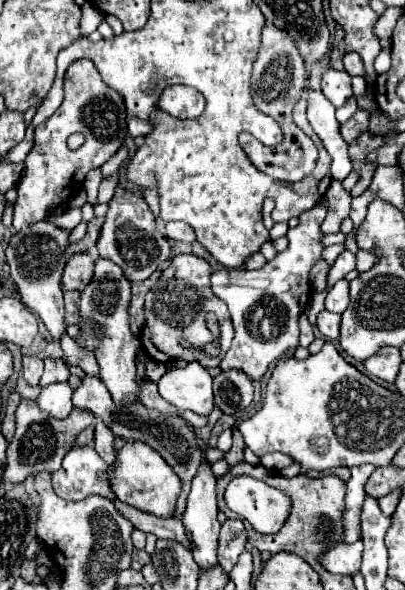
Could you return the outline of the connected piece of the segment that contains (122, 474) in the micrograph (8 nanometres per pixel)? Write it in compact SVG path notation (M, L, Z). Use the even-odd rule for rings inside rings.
M126 442L118 450L114 472L110 476L110 486L112 486L112 492L122 502L142 512L156 514L160 518L170 518L174 514L176 498L180 496L180 478L176 478L174 470L166 464L166 460L144 442Z

